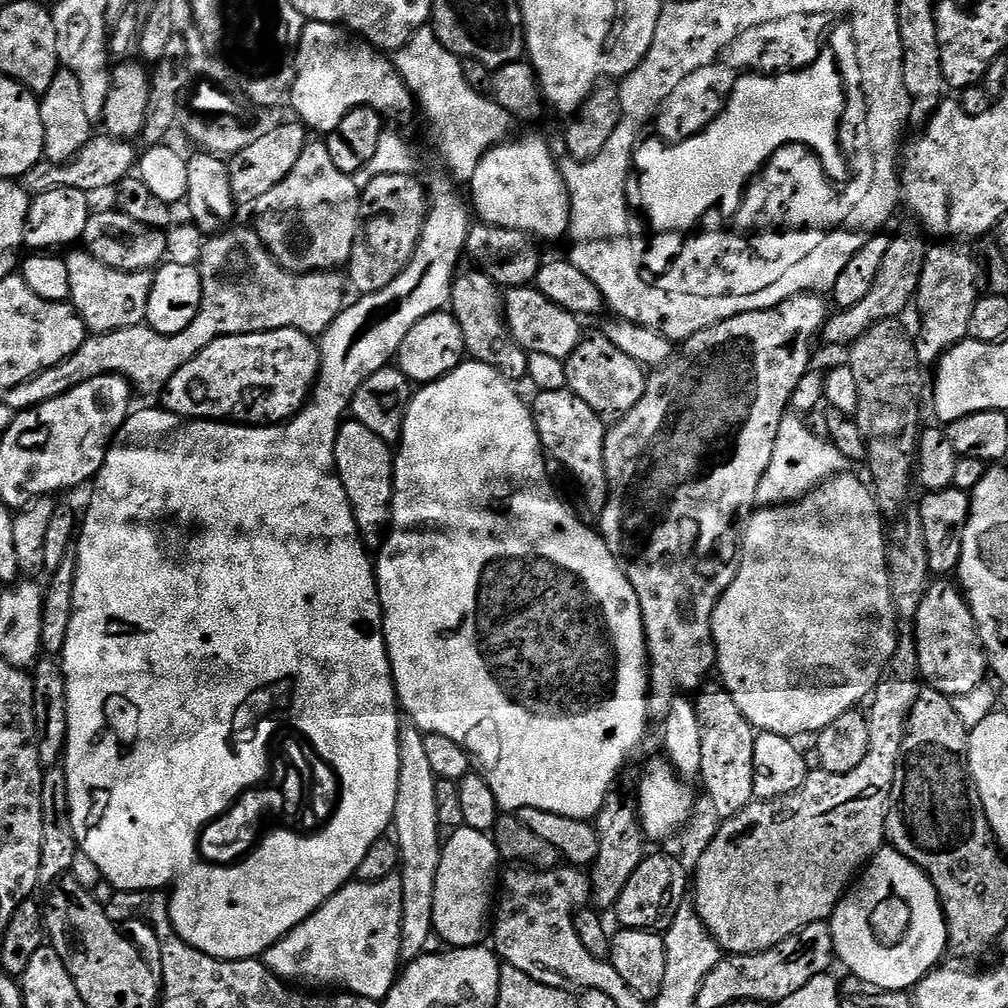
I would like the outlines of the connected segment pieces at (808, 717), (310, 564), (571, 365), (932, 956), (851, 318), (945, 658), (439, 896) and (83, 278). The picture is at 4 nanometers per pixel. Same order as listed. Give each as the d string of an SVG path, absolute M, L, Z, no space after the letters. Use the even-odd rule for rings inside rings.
M841 474L839 476L831 476L829 480L813 488L811 492L804 493L795 502L787 504L776 504L772 508L760 508L753 511L752 515L748 517L746 523L742 528L742 547L738 552L738 563L736 566L736 577L734 582L730 582L730 586L720 596L720 600L716 603L716 609L712 612L712 641L716 647L716 668L720 672L719 679L722 681L724 691L730 693L734 698L734 702L738 702L738 710L742 710L742 714L750 723L752 727L760 732L769 732L770 734L782 734L789 738L797 738L803 732L812 732L811 734L818 734L826 726L830 726L830 722L834 722L834 718L842 718L842 714L853 711L864 699L867 701L869 697L875 693L877 684L880 683L882 677L885 675L888 663L892 661L892 655L896 649L896 642L898 639L898 621L896 618L896 607L892 605L892 595L890 594L890 578L888 577L888 545L886 543L886 520L881 516L880 508L876 505L875 495L867 483L864 484L858 477L853 474Z
M441 174L441 176L433 178L432 188L430 184L428 218L424 221L424 232L420 235L420 241L410 262L398 274L398 278L394 278L394 282L390 282L390 286L377 292L361 295L356 298L360 300L354 301L353 304L351 301L344 311L338 314L335 322L324 331L324 335L319 337L320 374L316 387L312 389L308 403L291 420L271 426L245 426L235 422L181 418L174 415L173 412L164 411L160 406L144 408L141 412L133 411L129 415L128 421L117 432L114 443L108 449L104 464L100 467L100 474L94 480L96 489L92 492L88 513L82 516L82 523L78 528L78 547L75 549L77 570L73 590L72 617L62 653L62 667L66 682L66 694L68 695L68 743L62 757L62 767L68 779L70 818L74 822L76 843L83 856L90 858L90 862L94 862L94 866L98 866L101 877L109 880L114 888L121 892L156 890L152 888L164 888L167 884L176 883L176 889L172 892L172 900L170 899L170 915L172 924L176 927L177 936L192 948L197 948L200 952L205 952L216 960L250 960L263 957L264 953L269 948L273 948L287 932L299 926L307 916L312 915L317 908L323 906L334 893L340 891L355 877L362 858L366 858L366 850L370 850L370 846L374 846L374 842L387 833L384 831L389 831L392 823L394 802L398 798L398 742L400 741L402 716L398 711L396 683L392 681L392 667L384 641L384 611L376 595L374 564L370 556L368 560L369 549L360 539L360 531L352 513L350 498L346 498L346 490L342 486L340 475L336 472L336 435L342 421L349 415L352 396L358 390L358 386L362 386L362 382L366 382L366 378L370 378L370 374L378 374L378 370L389 367L393 363L396 353L402 346L402 338L406 338L406 334L410 334L410 330L414 330L414 326L419 320L449 307L452 298L452 279L455 278L461 267L460 256L462 260L468 247L470 227L469 205L466 203L465 197L463 200L452 187L454 187L453 181L447 175ZM219 816L220 828L204 828L211 820L216 820Z
M603 334L585 335L564 365L568 391L582 398L582 402L586 402L586 406L590 406L590 410L597 412L605 422L620 420L627 412L634 410L634 406L638 406L649 391L646 369L634 362L634 358L622 354L622 350L618 350L618 346L614 346L614 342Z
M891 846L881 847L868 861L854 887L832 913L830 927L839 963L841 960L857 981L865 985L873 984L873 989L886 992L915 989L943 961L940 959L944 952L946 956L948 948L948 923L940 904L940 896L934 890L930 878L914 861Z
M900 232L889 239L886 259L882 262L882 270L878 270L878 278L874 278L874 286L870 286L870 294L866 294L858 306L833 311L822 329L822 340L828 344L850 346L878 322L903 317L903 312L913 307L929 250L929 245L924 244L925 237L916 232Z
M936 578L929 583L922 606L918 606L914 635L923 683L946 697L955 698L969 694L985 683L984 675L989 675L990 665L968 599L964 597L959 583L952 581L951 584L950 581L948 578Z
M463 827L459 829L458 836L460 849L456 852L456 873L453 876L441 875L436 884L434 932L443 943L444 940L448 943L445 945L452 948L475 948L483 941L480 939L486 936L486 929L490 924L490 913L494 908L494 893L498 888L498 873L501 871L502 861L496 841L489 833Z
M87 250L69 251L66 256L66 270L70 270L70 303L83 318L89 333L113 332L145 323L152 289L151 271L114 270L98 262Z

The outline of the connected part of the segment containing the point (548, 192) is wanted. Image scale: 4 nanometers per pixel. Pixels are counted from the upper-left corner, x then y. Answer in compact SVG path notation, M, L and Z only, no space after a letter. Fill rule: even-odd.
M524 136L521 140L512 138L496 145L478 162L470 188L472 188L471 207L475 215L477 212L484 219L481 221L485 225L518 230L540 242L560 239L563 241L568 235L572 207L568 201L568 194L564 191L564 179L560 173L557 157L552 157L551 146L540 136Z

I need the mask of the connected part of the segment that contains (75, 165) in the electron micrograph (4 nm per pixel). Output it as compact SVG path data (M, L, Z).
M107 134L93 135L70 162L65 164L41 162L34 165L22 178L24 189L33 198L59 188L73 188L89 194L100 192L103 188L115 189L120 181L133 175L138 156L137 153L132 153L132 147L134 144L131 140L116 140Z

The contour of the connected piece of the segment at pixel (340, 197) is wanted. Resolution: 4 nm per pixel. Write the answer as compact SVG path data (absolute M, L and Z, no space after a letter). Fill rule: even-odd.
M309 142L304 145L302 154L298 158L298 162L294 162L294 170L290 170L290 174L286 174L286 178L282 182L278 182L278 186L274 186L274 190L269 190L267 194L262 194L262 198L258 198L254 205L254 211L257 212L254 227L257 234L262 238L262 242L268 248L268 252L281 266L291 272L330 272L340 270L347 265L349 258L354 250L354 242L358 234L358 226L360 225L360 194L361 189L354 186L352 177L347 176L342 170L338 170L338 166L334 166L333 160L330 159L330 150L327 143Z

